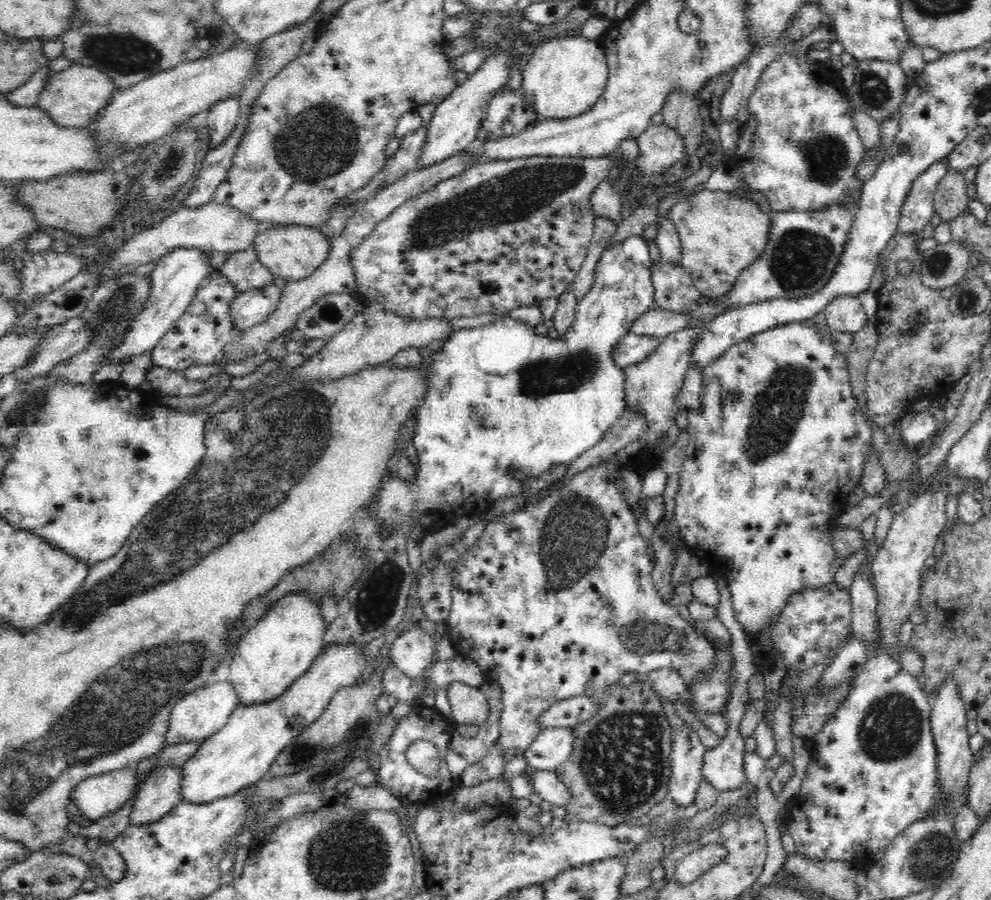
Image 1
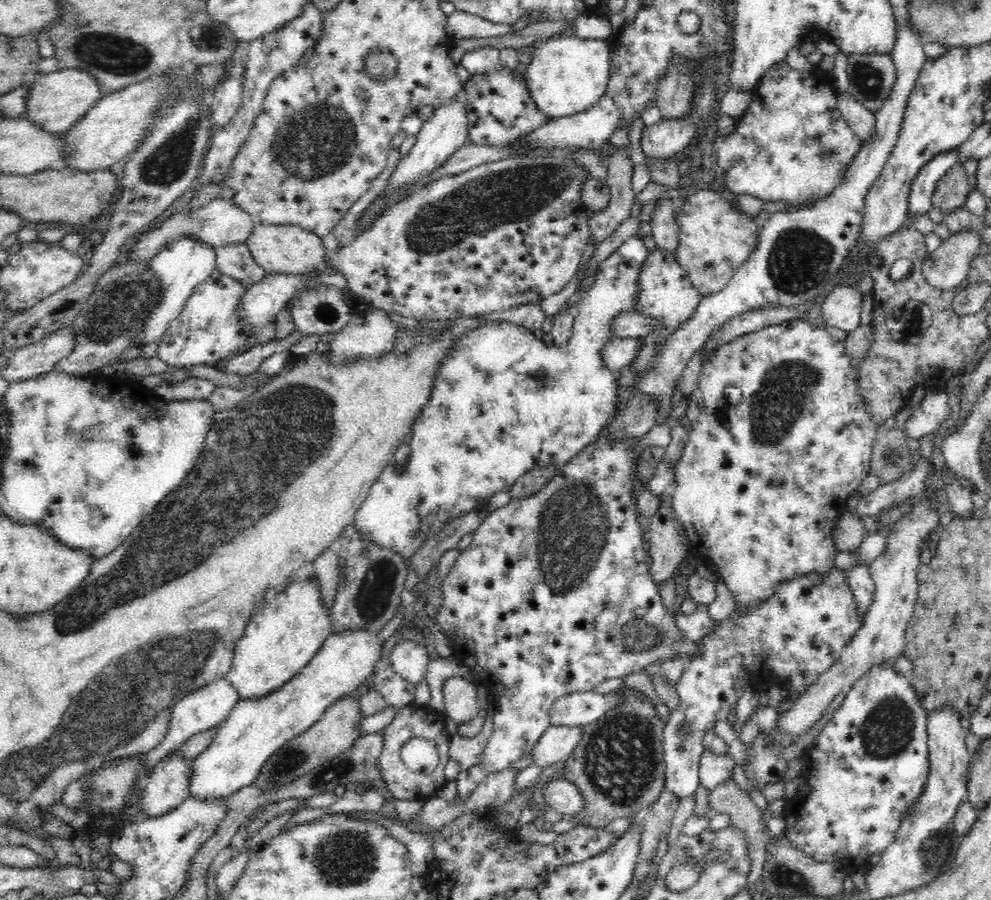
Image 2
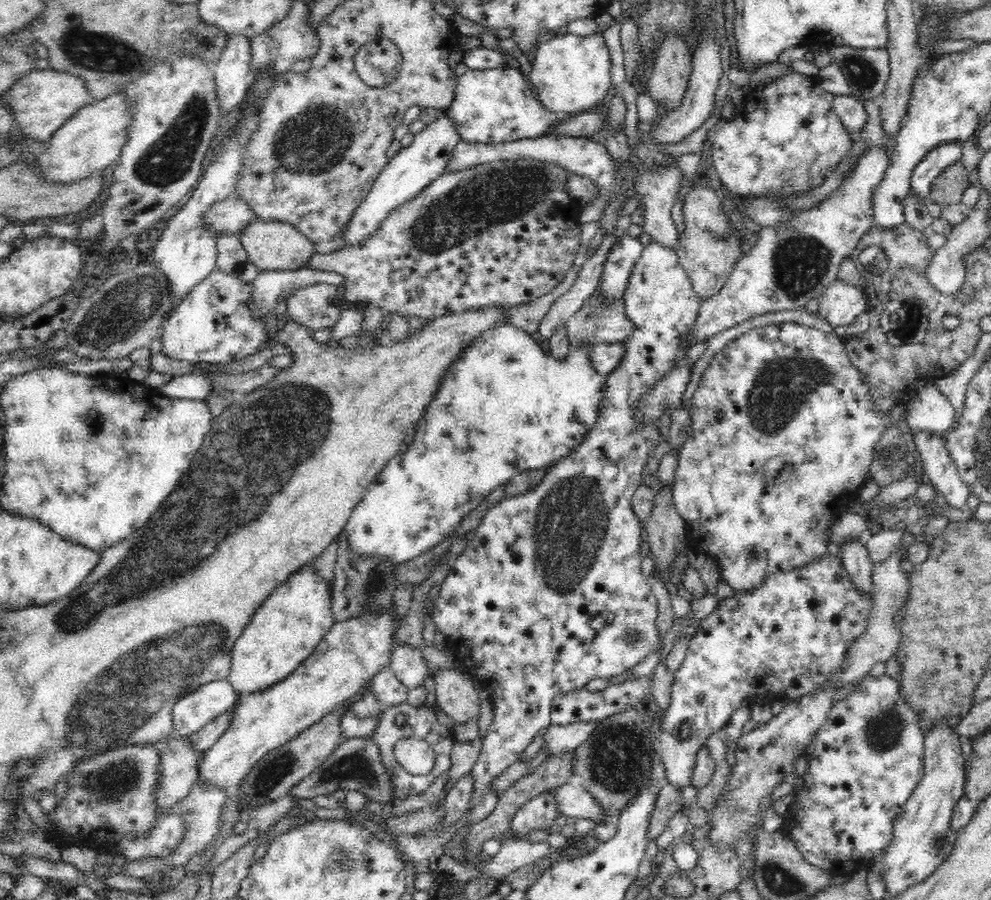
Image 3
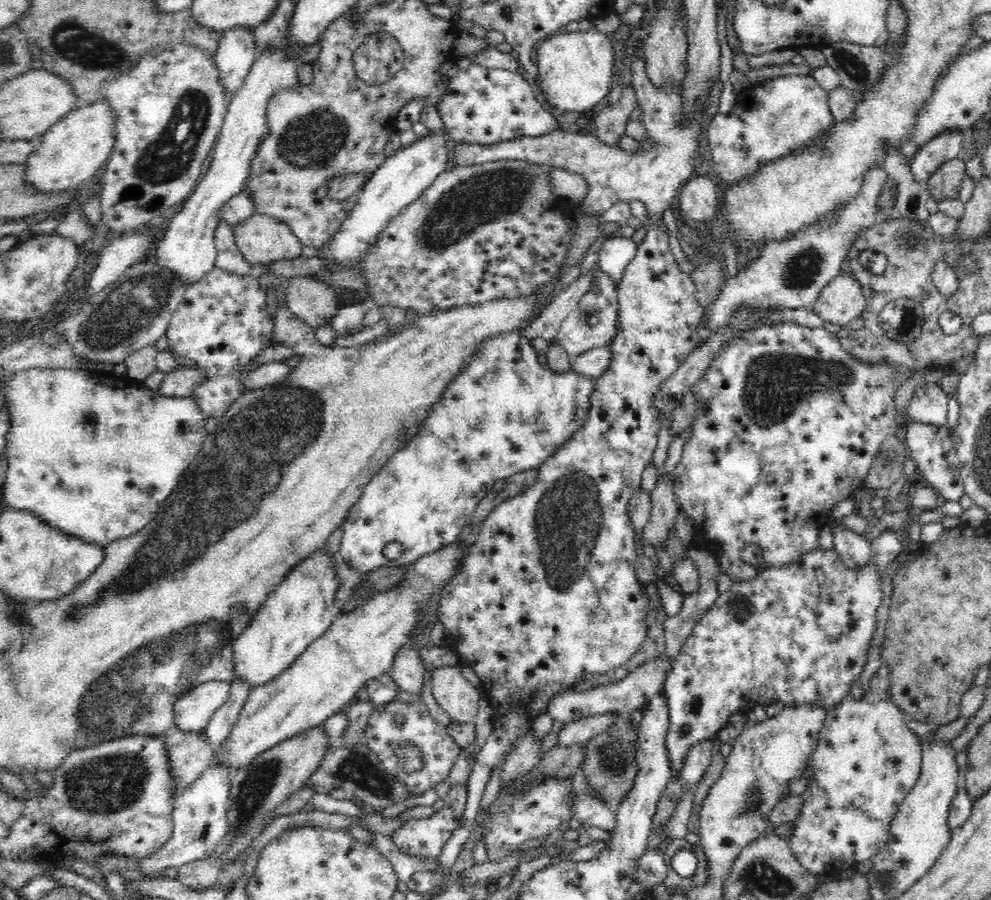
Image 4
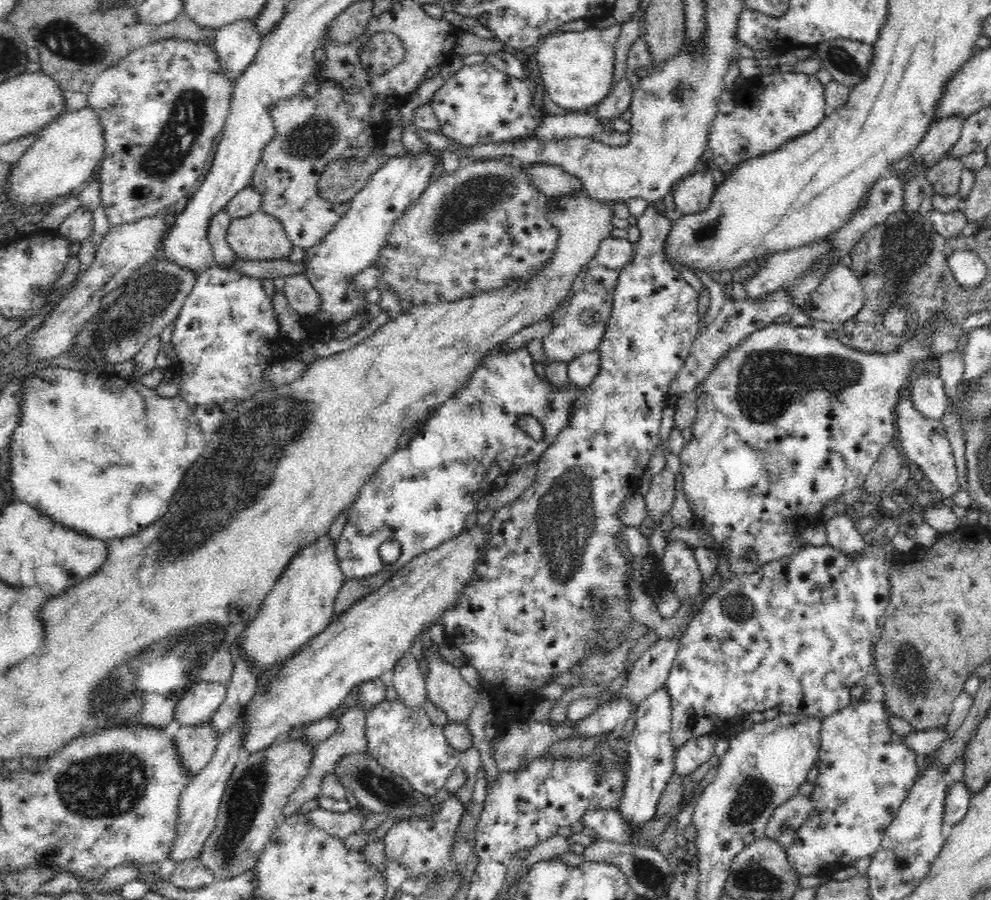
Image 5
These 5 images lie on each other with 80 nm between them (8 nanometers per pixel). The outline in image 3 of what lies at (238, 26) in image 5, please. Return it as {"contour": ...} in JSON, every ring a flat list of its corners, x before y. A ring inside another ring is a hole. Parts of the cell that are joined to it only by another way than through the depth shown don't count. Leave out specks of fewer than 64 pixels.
{"contour":[[230,35,218,62,212,65,222,118,242,104,247,96,251,58,250,39,244,35]]}

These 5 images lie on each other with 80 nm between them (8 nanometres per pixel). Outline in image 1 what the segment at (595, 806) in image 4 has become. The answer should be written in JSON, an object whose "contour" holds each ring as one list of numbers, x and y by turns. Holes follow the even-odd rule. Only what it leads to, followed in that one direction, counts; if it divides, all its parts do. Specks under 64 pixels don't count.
{"contour":[[526,768,522,770,532,783,535,793,544,801,551,802,552,806,564,807,565,809,571,804,569,788,555,771,534,770]]}

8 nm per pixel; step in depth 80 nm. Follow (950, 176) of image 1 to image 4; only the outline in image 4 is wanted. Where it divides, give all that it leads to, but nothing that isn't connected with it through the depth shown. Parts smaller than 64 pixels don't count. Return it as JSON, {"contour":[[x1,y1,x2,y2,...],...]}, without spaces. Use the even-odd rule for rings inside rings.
{"contour":[[956,157,941,164,926,182,930,196,936,201,958,199,961,184,966,175,964,157]]}

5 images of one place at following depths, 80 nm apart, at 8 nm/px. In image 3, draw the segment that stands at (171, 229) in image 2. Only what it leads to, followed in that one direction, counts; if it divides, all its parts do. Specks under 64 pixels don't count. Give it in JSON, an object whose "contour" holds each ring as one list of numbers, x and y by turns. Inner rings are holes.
{"contour":[[230,196,222,202,216,202,204,214,204,223,214,231,214,239,217,240,222,233,239,236,239,232,254,218,255,214,246,202]]}

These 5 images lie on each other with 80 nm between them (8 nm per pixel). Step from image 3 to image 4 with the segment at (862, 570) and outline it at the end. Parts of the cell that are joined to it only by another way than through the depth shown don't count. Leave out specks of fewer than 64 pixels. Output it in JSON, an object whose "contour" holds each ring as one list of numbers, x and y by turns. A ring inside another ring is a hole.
{"contour":[[846,527,833,530,833,543,836,552,843,558,848,568,864,568,872,560,871,544,866,538]]}

